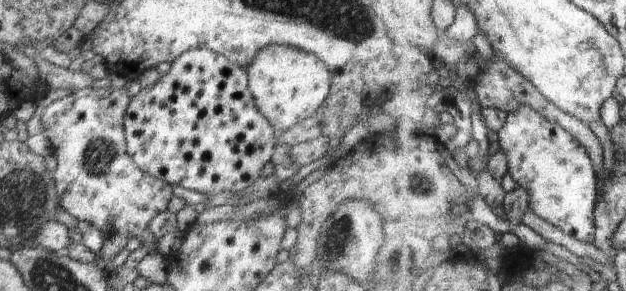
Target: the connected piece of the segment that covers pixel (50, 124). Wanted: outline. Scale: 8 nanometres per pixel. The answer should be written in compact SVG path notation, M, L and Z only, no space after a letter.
M107 86L103 89L90 87L78 89L48 105L42 114L42 126L43 133L50 140L53 154L57 158L57 168L52 173L52 180L60 206L77 220L98 228L105 238L111 236L121 236L126 240L139 238L144 243L142 247L147 248L148 254L151 254L157 252L155 244L158 240L148 230L148 224L156 214L167 210L173 194L170 184L140 170L130 158L123 126L123 118L127 114L130 100L127 87L118 90L110 90Z

